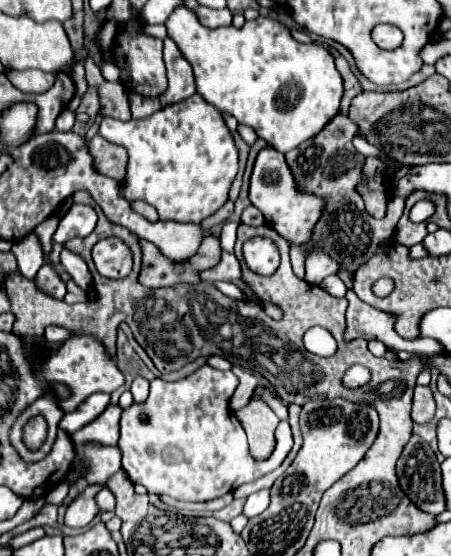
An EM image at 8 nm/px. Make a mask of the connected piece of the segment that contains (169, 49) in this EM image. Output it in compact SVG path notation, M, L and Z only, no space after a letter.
M164 38L164 60L166 60L168 87L166 92L159 96L159 100L161 105L166 107L190 98L196 92L196 84L192 78L190 62L180 54L178 46L170 38Z

